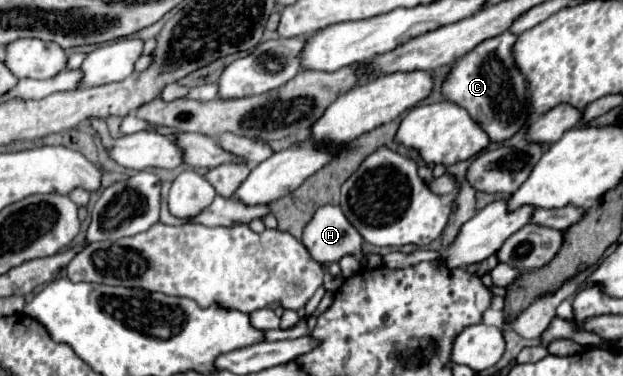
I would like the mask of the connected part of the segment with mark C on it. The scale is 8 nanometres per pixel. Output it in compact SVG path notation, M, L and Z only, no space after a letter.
M503 32L487 42L481 42L475 50L471 50L471 54L465 54L453 64L453 70L443 84L445 98L463 106L493 142L509 140L523 128L523 124L527 124L529 118L527 86L511 56L515 38L517 36L513 32Z

